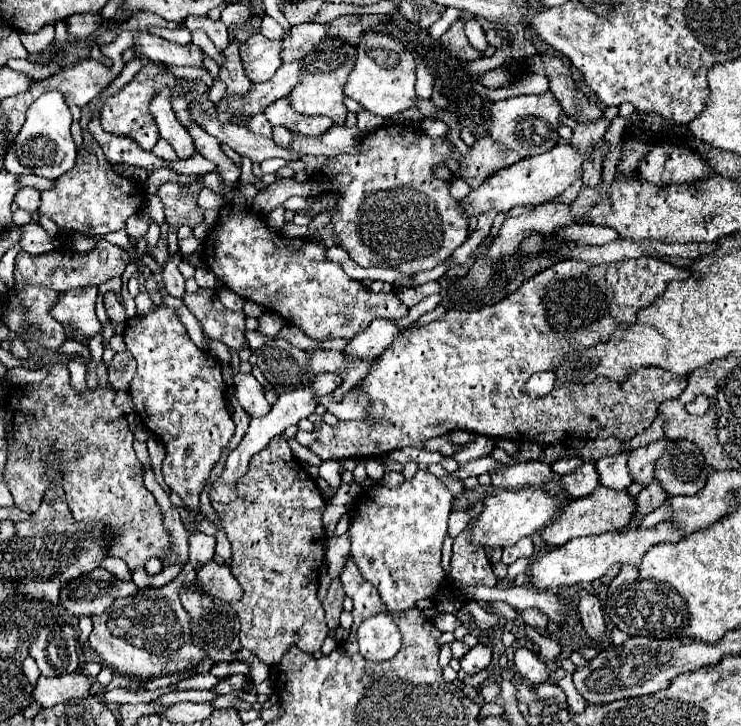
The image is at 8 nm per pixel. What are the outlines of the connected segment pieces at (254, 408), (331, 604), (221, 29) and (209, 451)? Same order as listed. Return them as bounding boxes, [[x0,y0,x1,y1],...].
[[227,367,271,417],[323,579,345,631],[183,15,229,53],[123,305,235,511]]

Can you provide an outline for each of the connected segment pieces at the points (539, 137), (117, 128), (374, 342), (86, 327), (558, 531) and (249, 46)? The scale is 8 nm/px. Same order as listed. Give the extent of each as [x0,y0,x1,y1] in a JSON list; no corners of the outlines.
[[489,91,563,157],[101,57,181,151],[345,317,401,359],[49,287,101,345],[541,485,637,547],[241,33,283,83]]

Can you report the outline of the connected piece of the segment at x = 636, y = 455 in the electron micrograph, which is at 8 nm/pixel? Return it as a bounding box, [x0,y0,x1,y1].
[629,437,671,485]

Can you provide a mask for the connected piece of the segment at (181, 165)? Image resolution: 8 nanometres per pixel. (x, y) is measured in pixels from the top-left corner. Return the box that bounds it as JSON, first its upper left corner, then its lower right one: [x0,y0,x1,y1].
[171,153,215,175]

